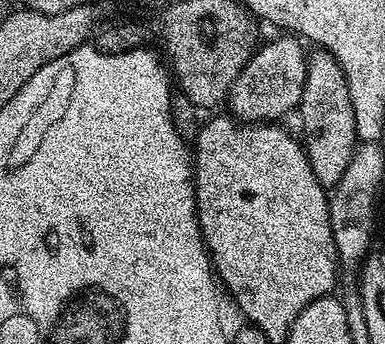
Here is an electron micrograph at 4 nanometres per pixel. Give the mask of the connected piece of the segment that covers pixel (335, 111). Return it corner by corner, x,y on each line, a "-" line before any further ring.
317,48
308,55
300,114
301,126
305,129
303,145
307,160
311,164
311,172
315,172
315,180
319,180
321,186
335,187
339,184
343,172
347,172
347,164
353,159
359,139
345,77
337,61
326,50

